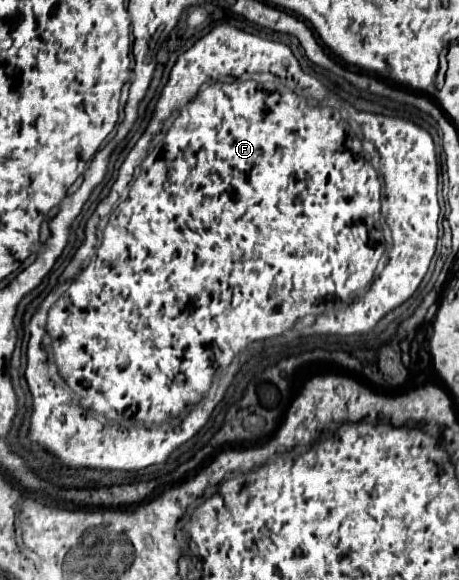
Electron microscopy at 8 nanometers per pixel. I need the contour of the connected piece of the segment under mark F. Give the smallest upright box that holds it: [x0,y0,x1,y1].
[24,24,441,472]

